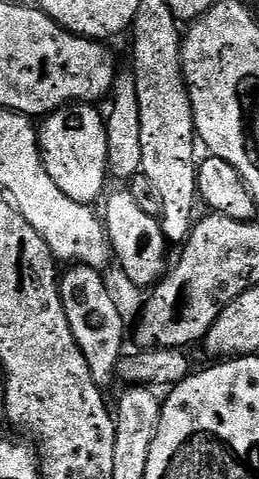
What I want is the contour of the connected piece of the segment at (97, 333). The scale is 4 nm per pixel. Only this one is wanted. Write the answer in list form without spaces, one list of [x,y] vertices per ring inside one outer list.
[[[77,264],[67,270],[69,271],[65,271],[61,277],[59,290],[69,326],[76,336],[78,347],[84,352],[93,380],[98,386],[109,388],[116,382],[117,368],[124,356],[124,340],[128,338],[126,322],[108,290],[103,278],[105,275],[101,271]]]

